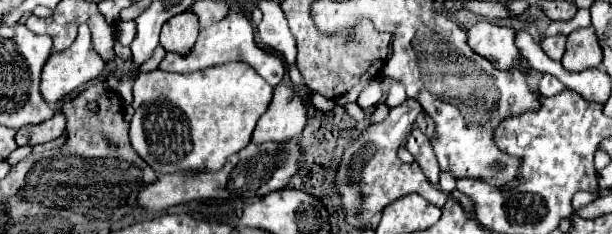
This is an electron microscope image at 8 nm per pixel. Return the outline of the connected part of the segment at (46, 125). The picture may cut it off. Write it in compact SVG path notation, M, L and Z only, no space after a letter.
M56 113L52 119L34 125L34 127L22 127L16 135L16 143L18 145L40 145L40 143L48 143L58 139L66 129L66 119L62 113Z

